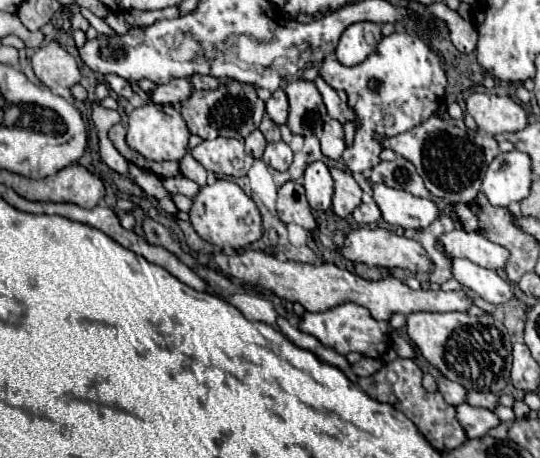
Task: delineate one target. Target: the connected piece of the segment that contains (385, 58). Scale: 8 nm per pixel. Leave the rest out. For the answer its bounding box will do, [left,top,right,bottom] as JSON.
[319,33,447,171]

